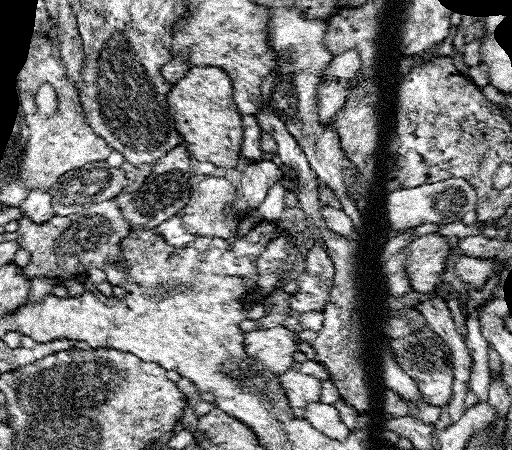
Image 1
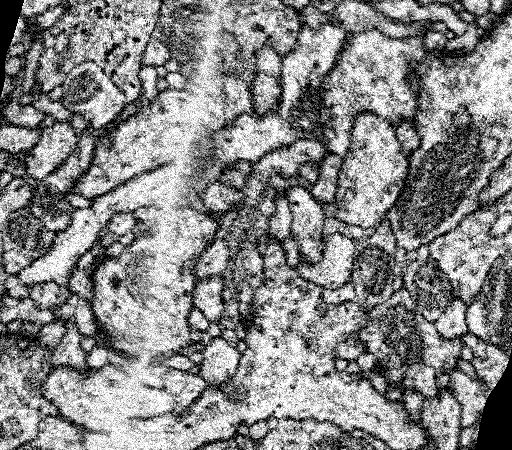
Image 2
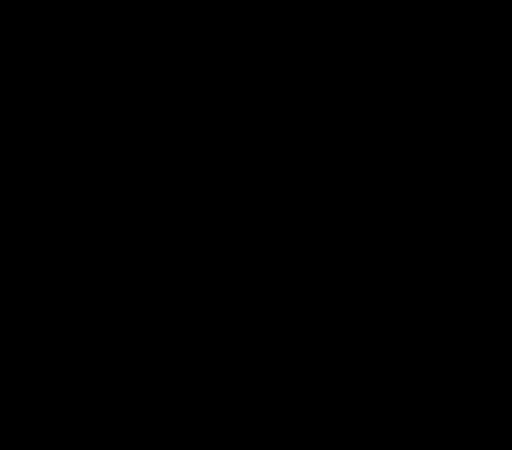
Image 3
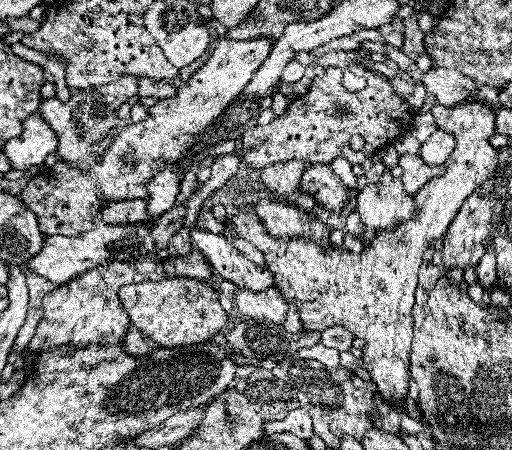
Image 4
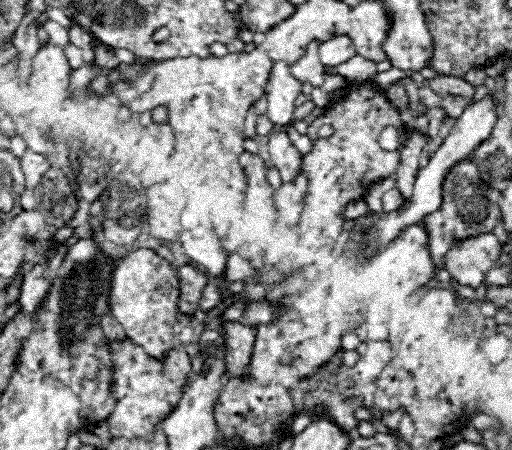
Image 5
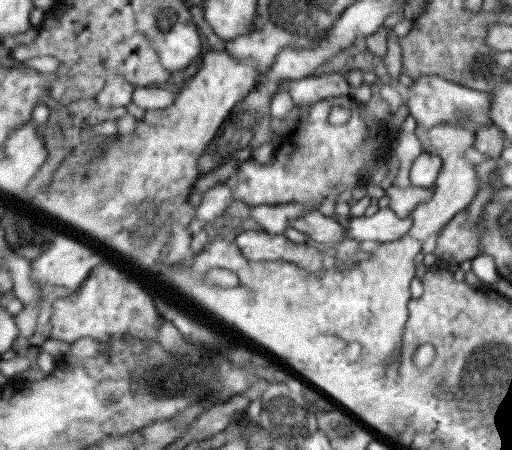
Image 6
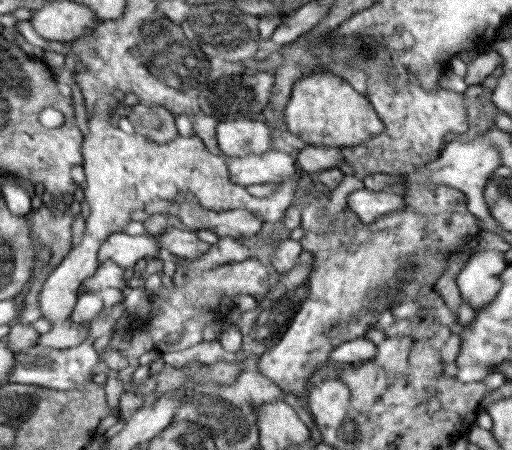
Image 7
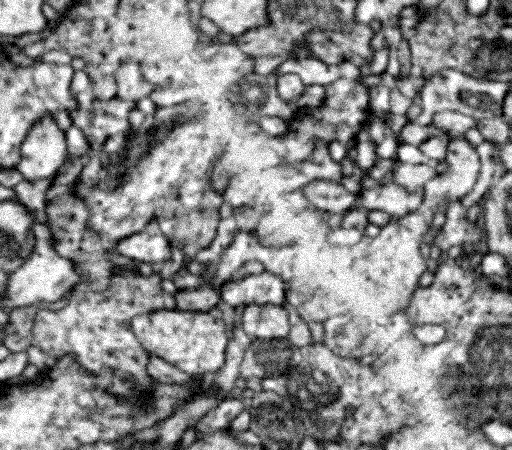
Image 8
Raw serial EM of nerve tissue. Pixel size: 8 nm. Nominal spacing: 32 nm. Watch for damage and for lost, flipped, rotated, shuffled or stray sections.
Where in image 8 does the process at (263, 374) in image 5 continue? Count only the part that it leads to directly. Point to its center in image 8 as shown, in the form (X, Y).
(165, 166)

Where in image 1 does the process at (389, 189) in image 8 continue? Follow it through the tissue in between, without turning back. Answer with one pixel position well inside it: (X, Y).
(272, 344)

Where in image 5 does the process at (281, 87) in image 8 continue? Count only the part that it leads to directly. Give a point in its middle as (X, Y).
(392, 200)

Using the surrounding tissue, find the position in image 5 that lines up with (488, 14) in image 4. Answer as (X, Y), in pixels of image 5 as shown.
(499, 16)

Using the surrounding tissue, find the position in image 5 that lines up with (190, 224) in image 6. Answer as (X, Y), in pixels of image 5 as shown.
(261, 265)

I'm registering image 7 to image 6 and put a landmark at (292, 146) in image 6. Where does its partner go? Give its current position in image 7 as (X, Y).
(218, 312)

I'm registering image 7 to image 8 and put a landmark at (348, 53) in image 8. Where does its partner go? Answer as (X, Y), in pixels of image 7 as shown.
(177, 373)

